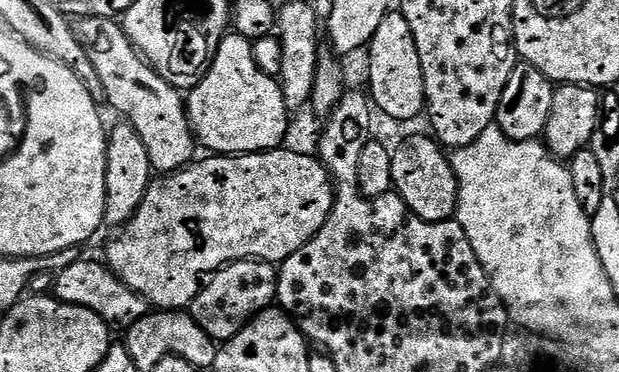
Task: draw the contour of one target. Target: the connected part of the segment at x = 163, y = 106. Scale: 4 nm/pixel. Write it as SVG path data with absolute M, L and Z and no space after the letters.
M72 18L71 28L78 44L85 49L86 56L90 58L94 71L98 74L98 84L104 89L104 98L120 114L125 114L125 119L130 120L130 125L142 136L142 144L146 144L146 152L150 156L153 171L171 172L182 170L193 161L192 153L198 150L198 143L192 132L192 123L188 121L188 112L185 99L181 91L175 90L164 76L154 67L148 65L139 50L133 46L123 25L116 18Z

